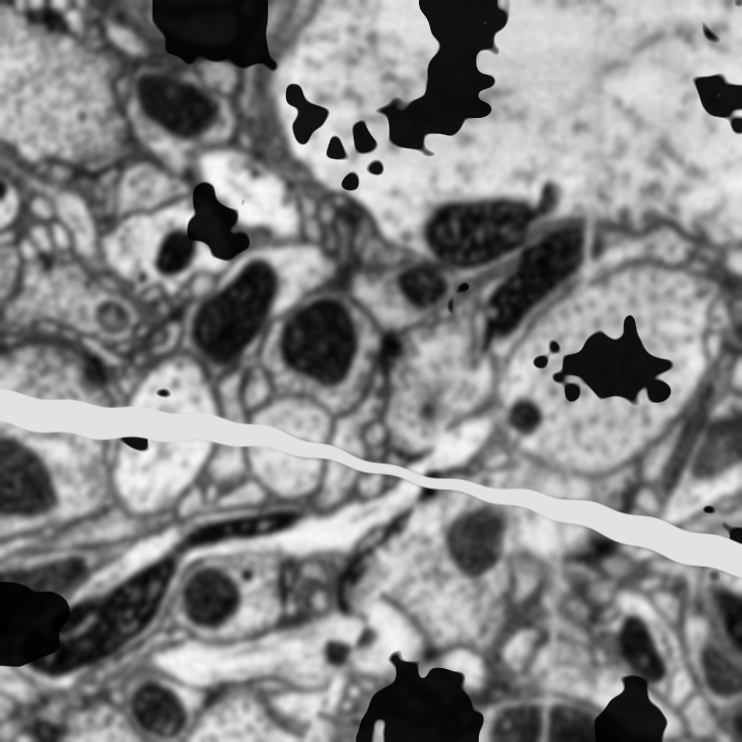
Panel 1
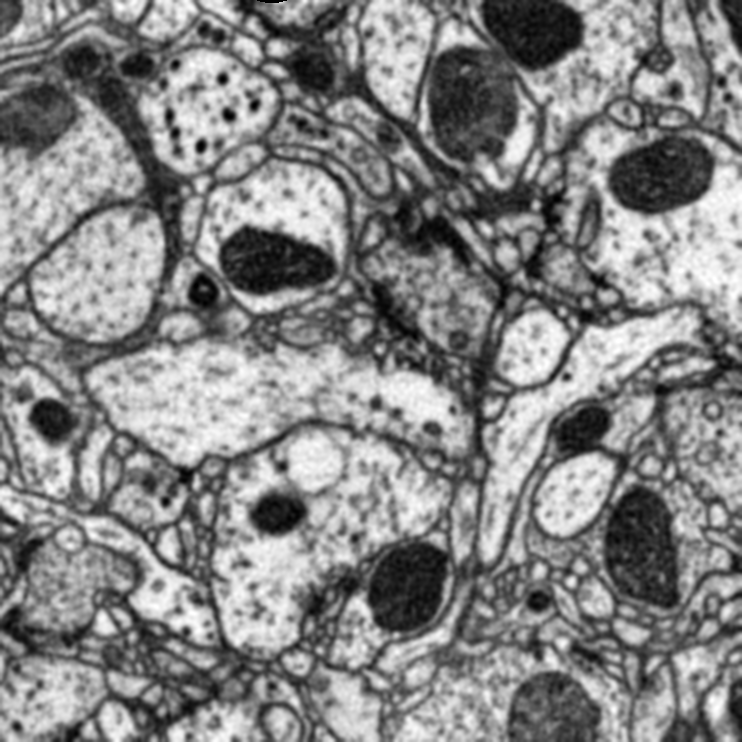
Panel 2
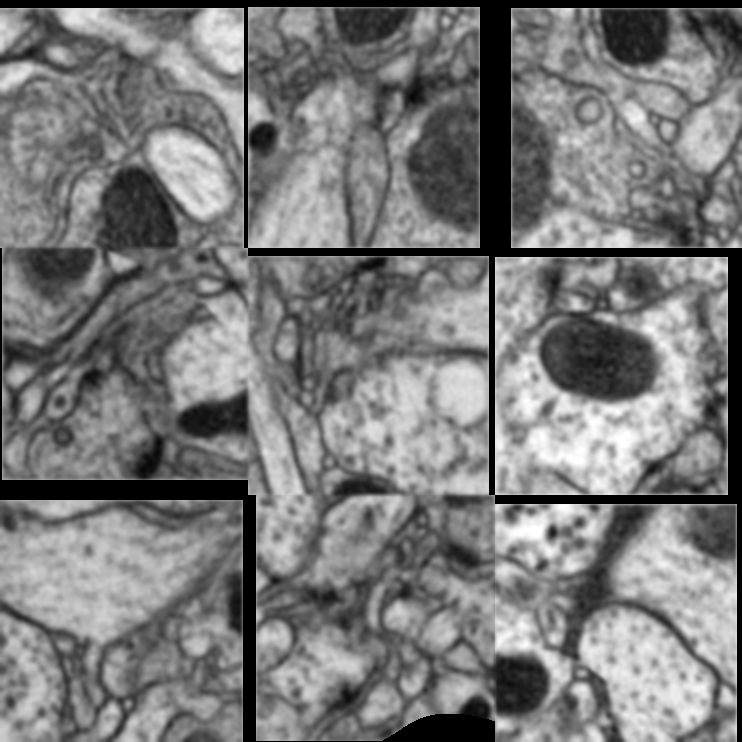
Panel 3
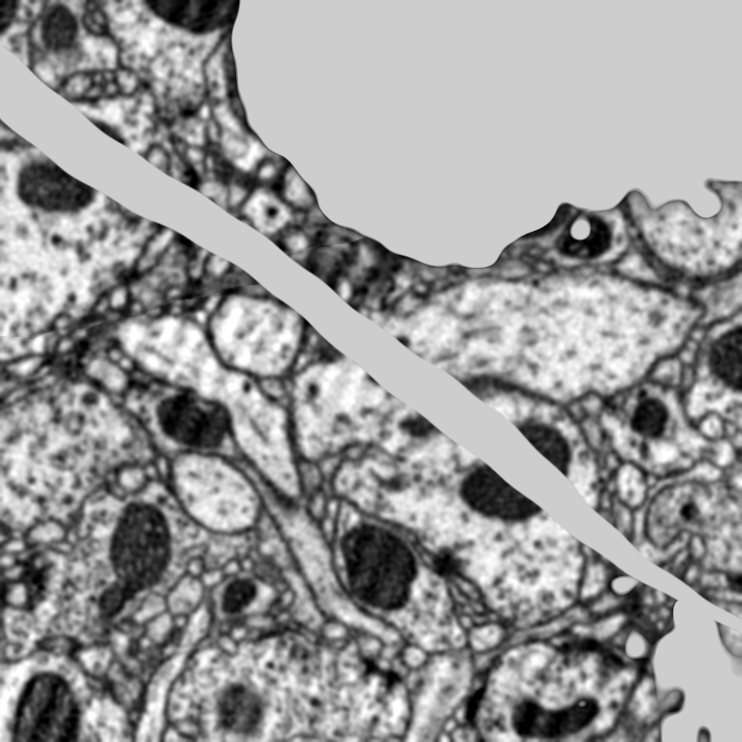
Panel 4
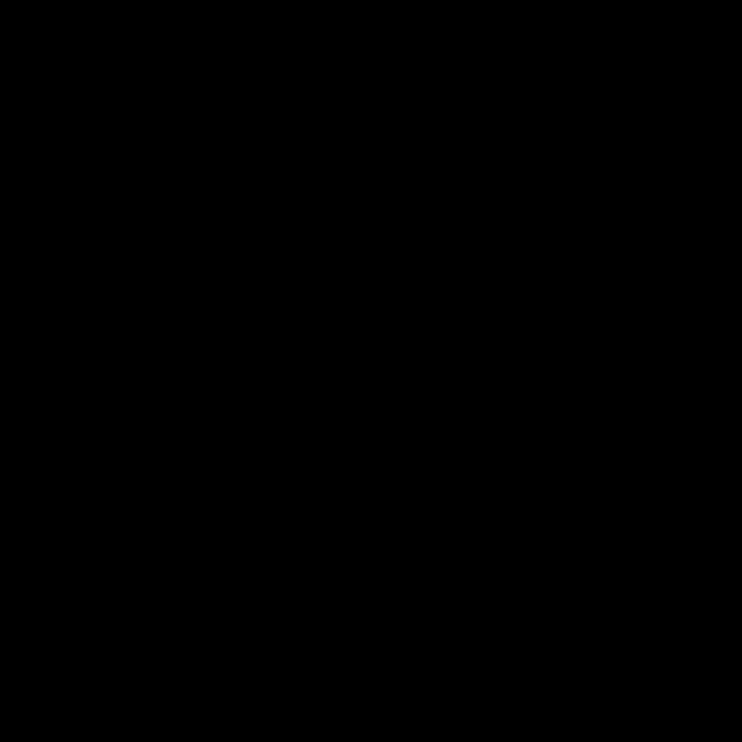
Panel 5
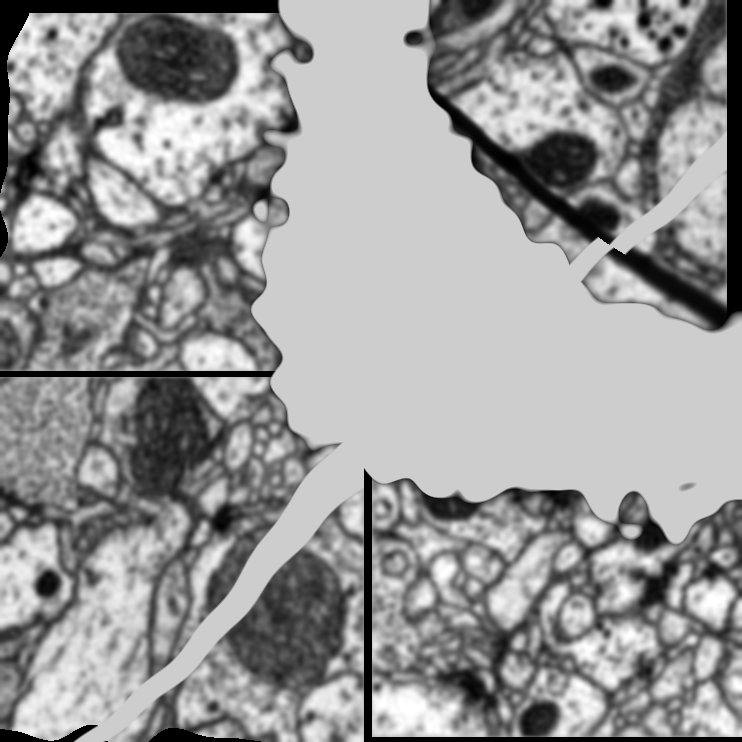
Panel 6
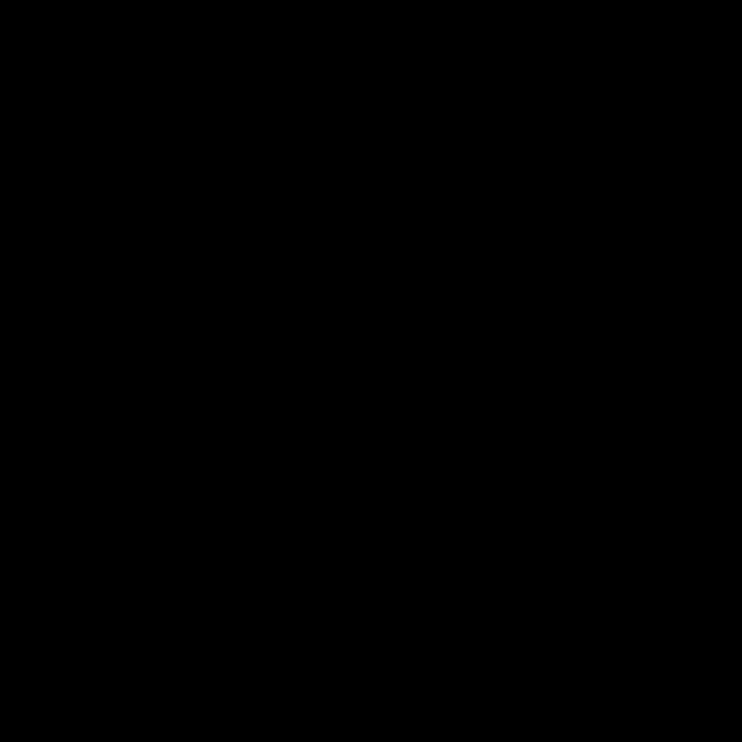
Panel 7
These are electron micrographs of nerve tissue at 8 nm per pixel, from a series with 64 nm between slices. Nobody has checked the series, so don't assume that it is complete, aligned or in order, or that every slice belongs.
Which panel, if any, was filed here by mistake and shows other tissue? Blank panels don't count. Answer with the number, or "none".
1

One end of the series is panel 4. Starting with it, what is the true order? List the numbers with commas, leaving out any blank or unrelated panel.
4, 2, 3, 6

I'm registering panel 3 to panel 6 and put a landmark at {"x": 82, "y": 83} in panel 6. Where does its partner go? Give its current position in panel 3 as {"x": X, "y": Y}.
{"x": 509, "y": 384}

